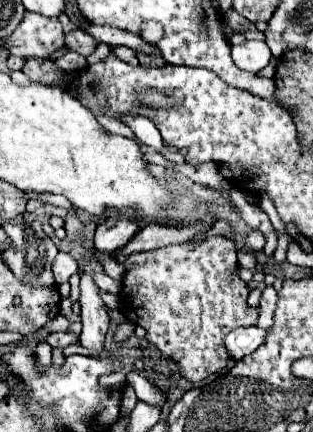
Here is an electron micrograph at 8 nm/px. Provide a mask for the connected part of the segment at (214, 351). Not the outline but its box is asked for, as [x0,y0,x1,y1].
[119,235,257,383]

